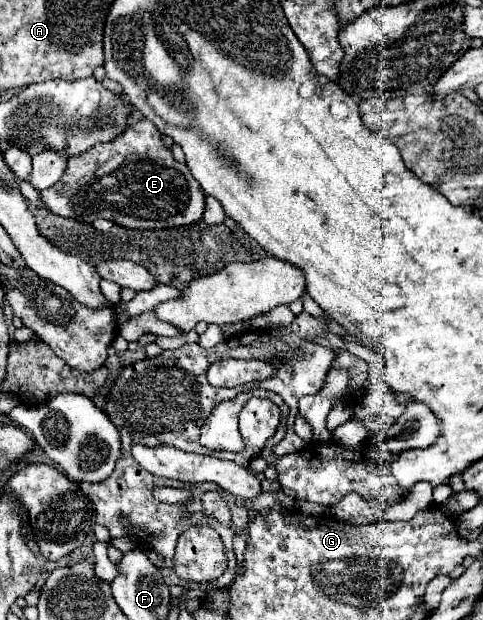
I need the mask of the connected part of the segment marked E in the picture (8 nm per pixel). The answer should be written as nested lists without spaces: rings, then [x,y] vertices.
[[[147,119],[137,121],[131,125],[121,137],[111,143],[101,143],[83,153],[81,157],[71,157],[67,163],[67,171],[63,173],[61,181],[53,187],[41,191],[41,199],[45,207],[61,217],[71,217],[77,221],[93,223],[95,219],[103,217],[113,221],[115,225],[127,229],[171,229],[199,223],[203,217],[205,207],[205,193],[201,185],[191,175],[189,167],[177,163],[171,155],[171,149],[163,145],[163,135],[157,127],[153,127]]]

